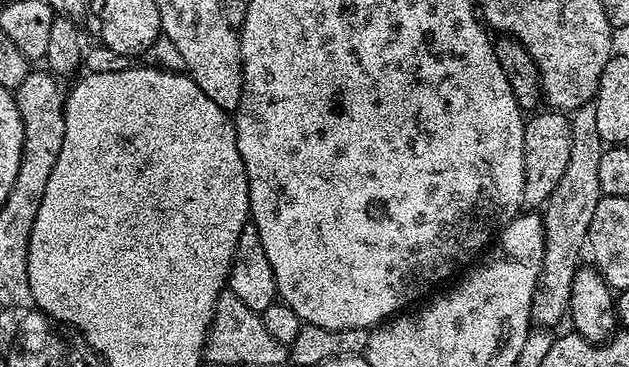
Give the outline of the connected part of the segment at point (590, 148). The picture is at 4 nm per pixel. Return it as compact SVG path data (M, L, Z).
M595 101L575 107L571 111L572 143L570 144L570 160L566 163L566 172L562 172L562 180L558 180L558 188L548 197L542 210L544 220L544 255L540 265L540 275L532 297L532 319L540 328L552 328L560 321L565 321L570 304L570 292L574 284L574 276L578 269L576 261L580 258L580 249L586 246L582 237L588 233L588 225L592 213L601 200L598 184L598 160L602 160L606 146L598 136L598 119L594 113Z

